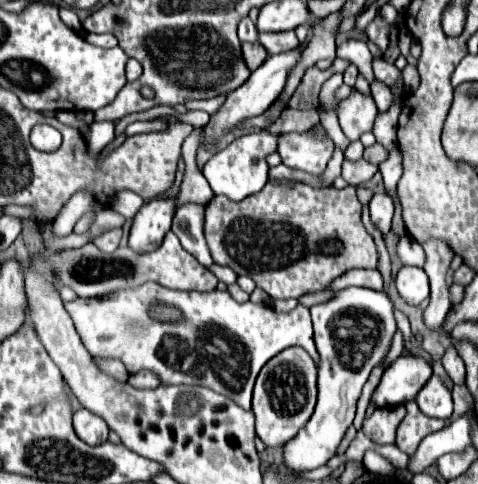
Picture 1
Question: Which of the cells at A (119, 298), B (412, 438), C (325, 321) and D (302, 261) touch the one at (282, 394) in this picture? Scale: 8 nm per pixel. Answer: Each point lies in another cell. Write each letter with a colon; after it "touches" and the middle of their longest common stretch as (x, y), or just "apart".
A: touches (273, 357)
B: apart
C: touches (311, 414)
D: apart

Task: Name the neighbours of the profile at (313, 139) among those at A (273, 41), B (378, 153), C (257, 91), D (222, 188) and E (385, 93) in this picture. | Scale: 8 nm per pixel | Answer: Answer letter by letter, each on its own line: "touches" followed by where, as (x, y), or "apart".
A: apart
B: apart
C: apart
D: touches (276, 143)
E: apart

